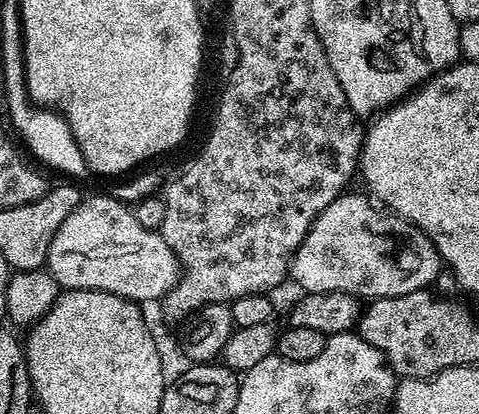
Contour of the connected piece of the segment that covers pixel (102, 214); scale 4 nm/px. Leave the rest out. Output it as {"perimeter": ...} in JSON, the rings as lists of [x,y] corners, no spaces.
{"perimeter":[[[86,197],[66,216],[49,244],[47,269],[58,287],[65,290],[106,290],[138,304],[164,299],[177,285],[179,277],[177,257],[161,239],[160,233],[143,228],[143,224],[135,220],[132,209],[128,205],[125,207],[117,198]]]}

